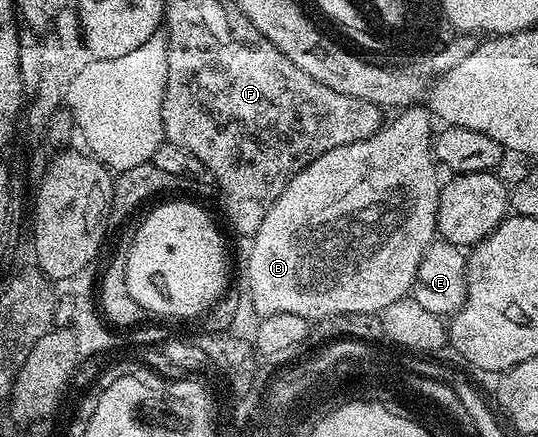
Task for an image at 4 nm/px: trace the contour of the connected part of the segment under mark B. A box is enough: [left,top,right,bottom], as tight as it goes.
[247,104,441,321]

